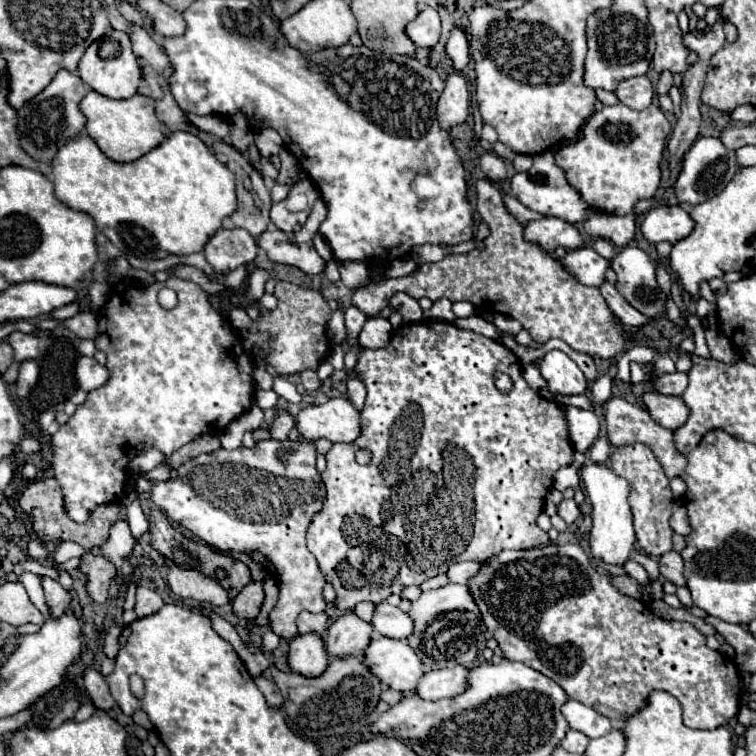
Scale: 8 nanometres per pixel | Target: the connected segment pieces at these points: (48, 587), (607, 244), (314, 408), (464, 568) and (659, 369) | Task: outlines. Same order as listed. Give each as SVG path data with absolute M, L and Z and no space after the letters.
M45 577L41 581L41 585L45 589L45 599L47 599L47 605L51 607L51 613L63 613L71 605L73 595L71 595L71 591L61 587L59 581L55 581L51 577Z
M595 239L595 243L593 243L593 249L601 255L601 257L607 257L607 259L611 259L611 257L615 257L615 247L613 247L613 243L611 241L607 241L607 239Z
M329 399L323 405L309 405L303 407L297 415L297 429L299 433L309 439L309 441L317 441L317 439L329 439L333 443L343 441L343 443L353 443L359 435L361 435L361 413L355 409L355 405L345 399Z
M465 561L465 563L455 563L451 565L451 569L447 571L449 579L453 583L467 583L471 577L477 575L477 571L481 569L483 561Z
M667 353L659 354L652 367L652 371L655 373L655 375L666 372L672 373L675 372L675 370L675 362L669 357Z

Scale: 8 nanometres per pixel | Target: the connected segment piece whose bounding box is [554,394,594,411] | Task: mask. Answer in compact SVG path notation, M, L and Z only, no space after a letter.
M554 395L554 398L558 400L561 404L570 404L576 407L586 409L586 410L594 410L594 405L592 401L590 402L589 399L583 395L571 395L571 396L563 396L563 395Z

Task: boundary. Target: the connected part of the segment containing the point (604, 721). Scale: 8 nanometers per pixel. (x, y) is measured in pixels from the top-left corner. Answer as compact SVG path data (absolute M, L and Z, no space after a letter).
M569 699L563 705L563 715L569 721L571 729L579 729L581 733L585 733L587 737L603 737L613 729L611 719L607 719L605 715L597 713L595 709Z

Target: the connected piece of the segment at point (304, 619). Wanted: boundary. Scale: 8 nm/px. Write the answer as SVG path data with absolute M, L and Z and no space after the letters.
M303 611L297 617L297 627L299 633L323 633L329 625L327 625L327 615L325 613L311 613L311 611Z

